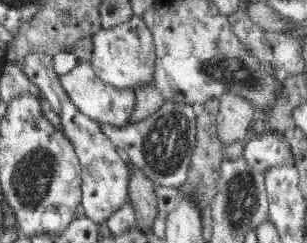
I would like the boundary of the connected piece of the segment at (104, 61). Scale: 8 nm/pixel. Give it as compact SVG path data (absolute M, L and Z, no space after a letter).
M139 16L117 24L111 29L101 28L91 35L92 56L89 62L96 76L105 84L119 89L140 90L147 83L154 82L155 46L151 32Z

